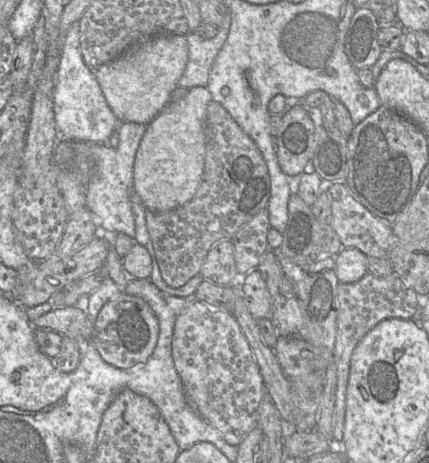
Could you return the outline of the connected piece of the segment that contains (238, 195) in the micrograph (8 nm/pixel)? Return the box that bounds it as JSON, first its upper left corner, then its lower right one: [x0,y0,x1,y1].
[146,100,270,288]

